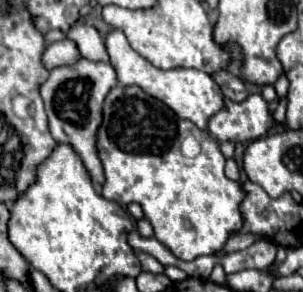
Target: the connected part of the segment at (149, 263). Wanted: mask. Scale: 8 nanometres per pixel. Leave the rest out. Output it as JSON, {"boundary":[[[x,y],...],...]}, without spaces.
{"boundary":[[[138,252],[138,258],[142,262],[142,270],[144,272],[150,272],[150,274],[164,274],[164,266],[150,254],[144,254],[144,252]]]}

